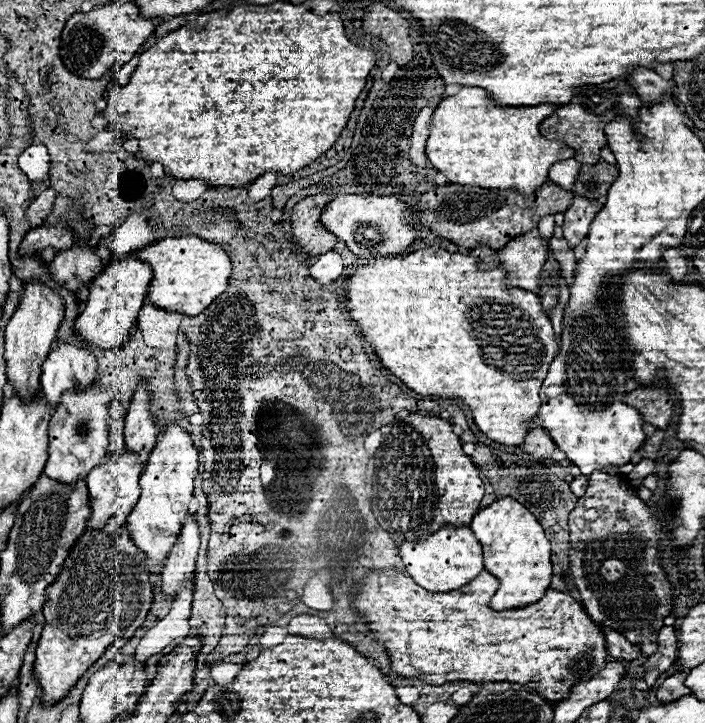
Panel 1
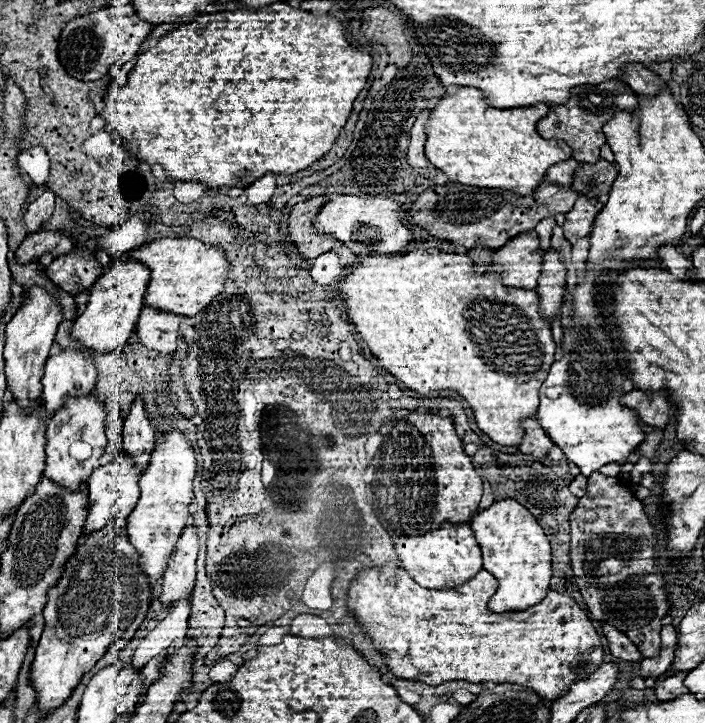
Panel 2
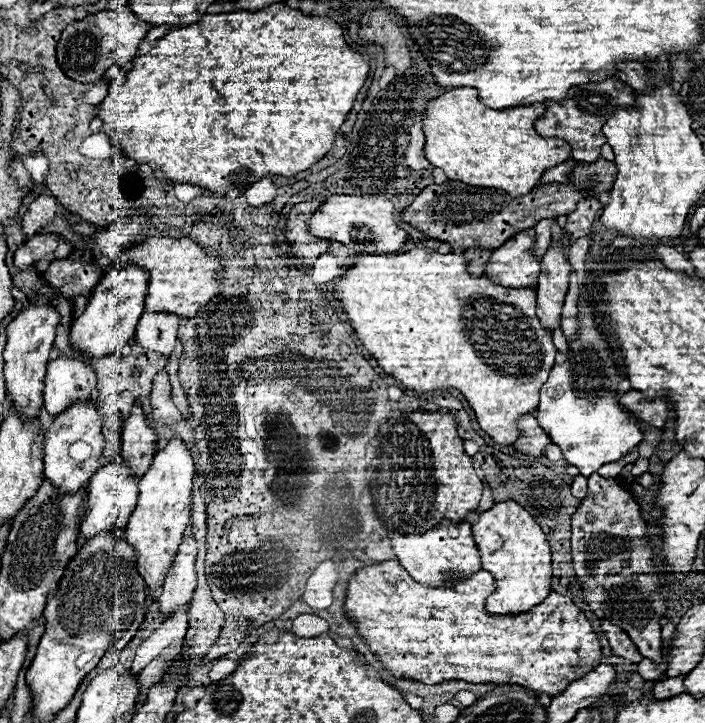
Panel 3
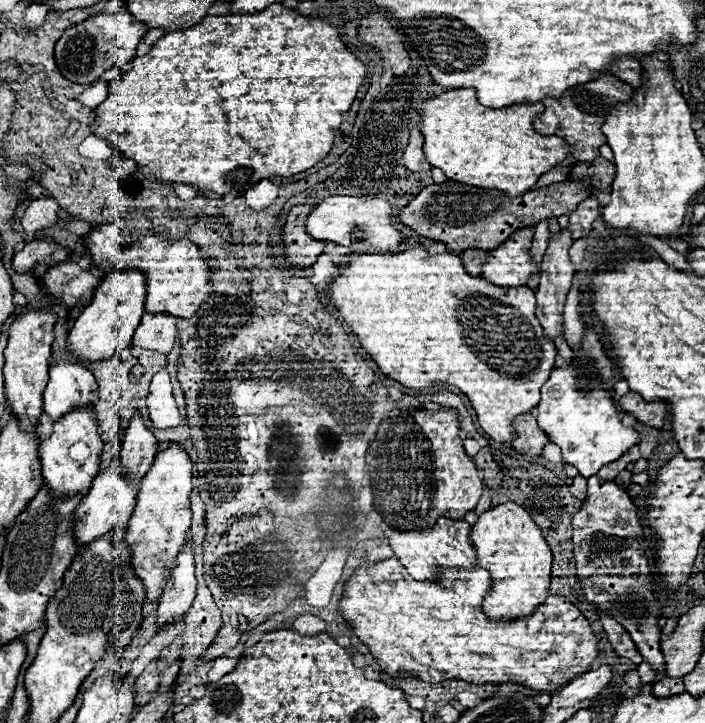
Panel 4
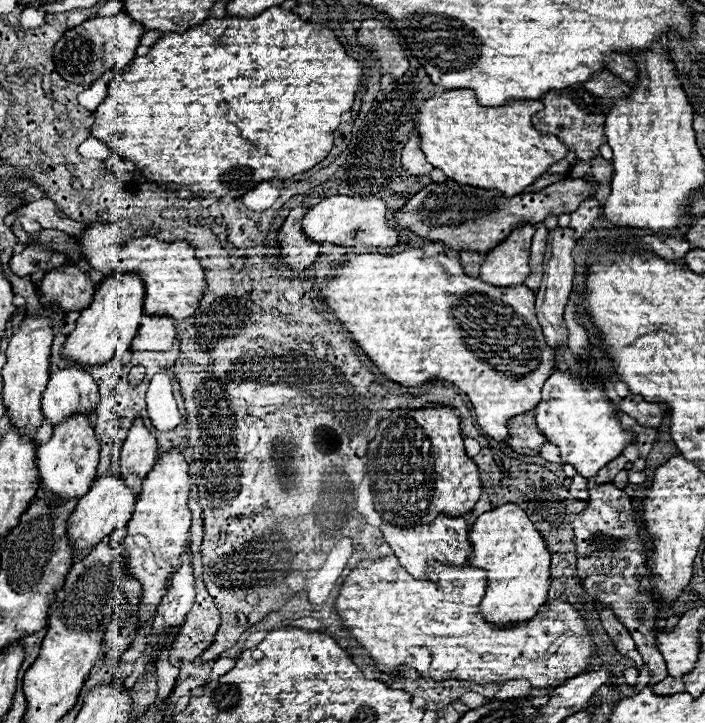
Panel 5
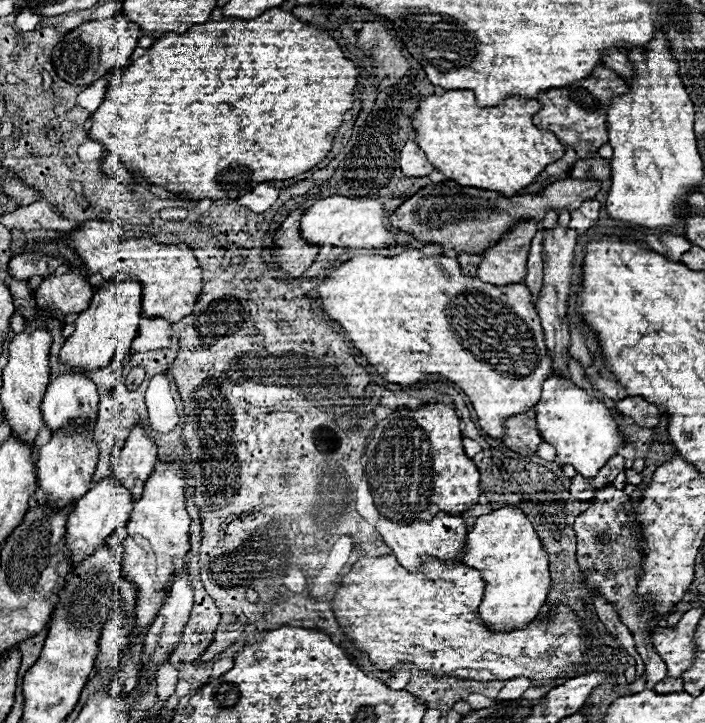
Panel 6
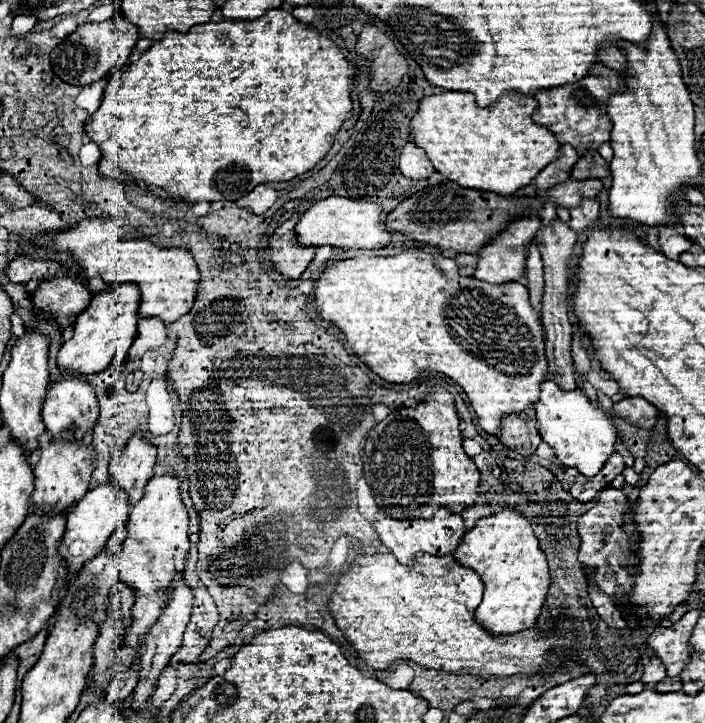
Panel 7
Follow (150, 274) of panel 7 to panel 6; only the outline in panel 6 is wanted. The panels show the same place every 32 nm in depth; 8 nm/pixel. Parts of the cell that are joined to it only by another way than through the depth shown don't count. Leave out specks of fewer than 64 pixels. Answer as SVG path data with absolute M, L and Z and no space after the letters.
M88 220L82 222L78 230L62 236L62 244L72 248L82 264L88 268L88 276L102 274L106 282L114 280L138 280L142 286L142 316L164 318L168 322L178 322L188 316L202 290L202 270L186 244L164 246L150 238L136 240L110 240L108 222Z

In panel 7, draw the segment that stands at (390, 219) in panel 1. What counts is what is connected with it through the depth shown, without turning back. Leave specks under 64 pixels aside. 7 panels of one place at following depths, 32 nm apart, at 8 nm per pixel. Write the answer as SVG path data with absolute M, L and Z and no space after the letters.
M330 196L314 206L310 206L306 212L300 214L300 220L296 224L296 240L300 246L332 246L332 248L344 248L344 250L376 250L384 248L392 242L392 234L384 232L380 226L380 208L378 204L364 202L364 200L350 200L342 196Z

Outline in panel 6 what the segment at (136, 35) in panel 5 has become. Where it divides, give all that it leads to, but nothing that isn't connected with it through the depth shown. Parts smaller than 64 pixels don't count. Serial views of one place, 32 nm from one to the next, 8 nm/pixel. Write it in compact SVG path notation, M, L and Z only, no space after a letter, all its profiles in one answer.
M118 14L114 18L106 20L92 20L80 24L76 30L68 32L58 46L52 50L52 66L56 68L56 74L74 86L88 86L96 80L100 80L106 72L126 66L130 62L130 56L140 40L142 32L136 24L132 24L126 16Z

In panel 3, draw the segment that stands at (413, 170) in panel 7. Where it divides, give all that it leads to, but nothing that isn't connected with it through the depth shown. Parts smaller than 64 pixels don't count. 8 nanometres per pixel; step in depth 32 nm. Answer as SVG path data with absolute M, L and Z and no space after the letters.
M416 122L410 128L410 144L406 148L404 160L406 160L406 166L412 168L412 170L428 170L430 168L428 160L424 158L424 132L422 132L422 122Z

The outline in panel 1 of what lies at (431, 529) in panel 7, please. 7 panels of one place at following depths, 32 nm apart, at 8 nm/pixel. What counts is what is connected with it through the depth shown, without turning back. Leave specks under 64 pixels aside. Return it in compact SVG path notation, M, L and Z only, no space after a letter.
M444 524L444 528L440 528L438 532L426 536L426 538L396 540L396 542L398 542L398 552L404 560L408 576L414 578L416 584L420 584L422 588L432 590L432 592L448 592L448 590L462 588L464 584L474 580L484 570L482 548L480 548L480 542L476 540L474 532L470 530L470 526L456 528L456 526Z

